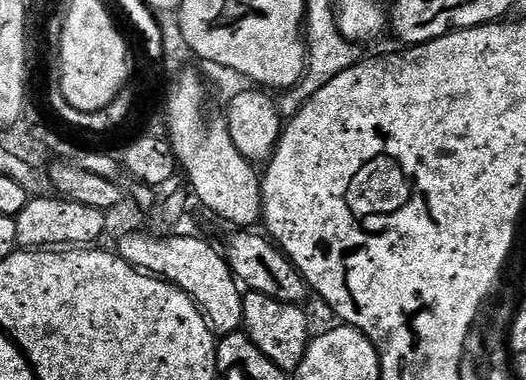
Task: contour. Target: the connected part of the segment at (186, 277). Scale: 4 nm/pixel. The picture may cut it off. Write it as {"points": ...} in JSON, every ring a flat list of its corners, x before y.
{"points":[[146,231,122,233,118,237,120,256,126,264,144,273,160,277,172,284,199,305,216,337,222,338,240,331,243,327,243,297,241,285,231,273,218,247,206,244,195,236,148,236]]}

